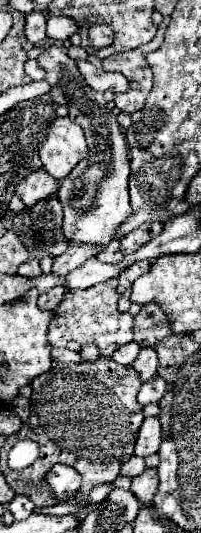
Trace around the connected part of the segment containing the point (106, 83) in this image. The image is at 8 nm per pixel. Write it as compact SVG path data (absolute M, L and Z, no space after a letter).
M77 60L77 66L79 66L81 76L85 78L85 82L93 90L99 90L99 92L105 92L105 90L125 92L129 88L129 82L127 82L125 76L121 76L117 72L107 72L103 68L97 68L89 60Z

